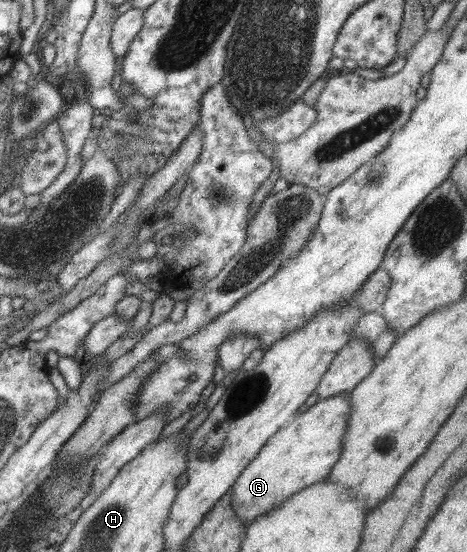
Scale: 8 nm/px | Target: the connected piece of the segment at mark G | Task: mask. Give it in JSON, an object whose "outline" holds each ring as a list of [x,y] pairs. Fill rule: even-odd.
{"outline":[[[349,392],[319,398],[305,412],[296,414],[287,426],[279,428],[276,434],[265,441],[231,487],[231,508],[239,520],[248,524],[253,518],[282,504],[289,496],[327,476],[341,453],[345,425],[351,409],[349,399]]]}

